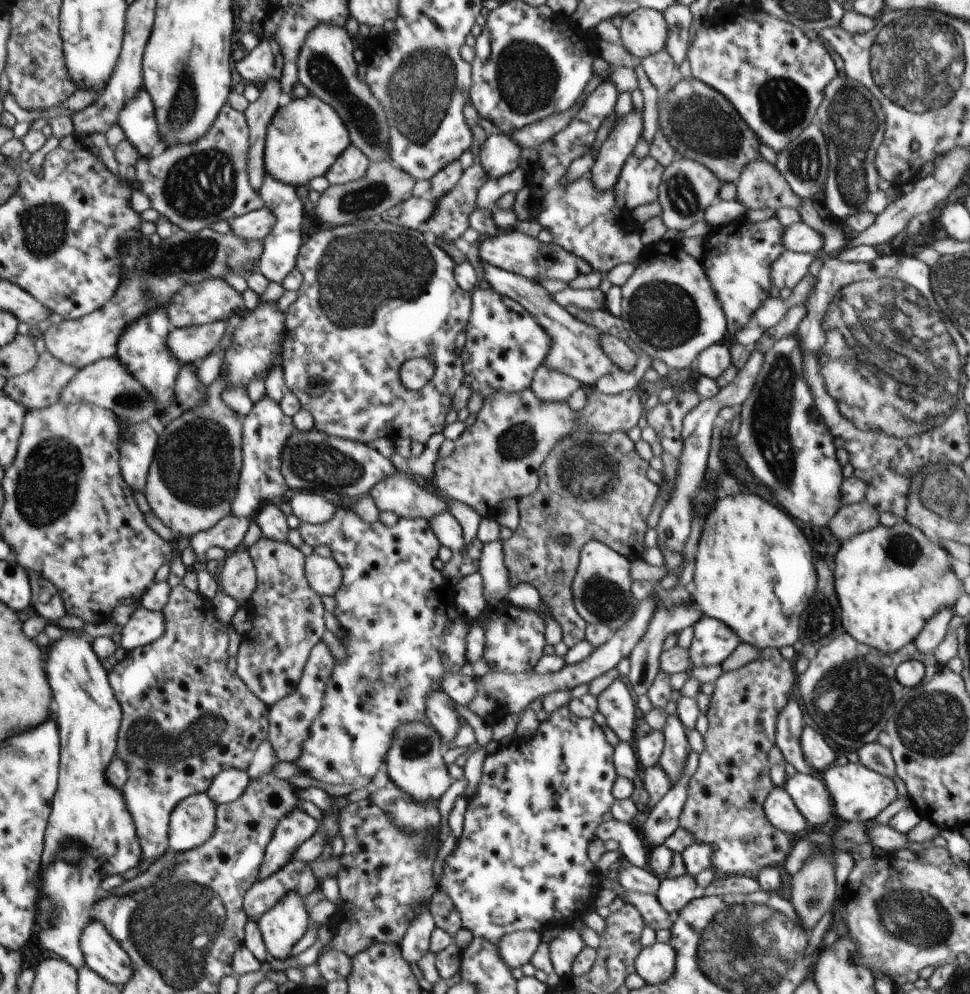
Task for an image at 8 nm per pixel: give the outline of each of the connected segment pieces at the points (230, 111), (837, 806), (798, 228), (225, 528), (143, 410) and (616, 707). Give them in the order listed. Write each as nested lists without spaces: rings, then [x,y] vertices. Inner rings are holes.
[[[226,104],[211,129],[199,140],[170,145],[156,158],[140,157],[135,165],[137,190],[150,199],[151,209],[158,212],[159,216],[166,217],[174,228],[182,231],[195,234],[217,221],[230,222],[233,218],[265,206],[262,195],[249,182],[249,147],[249,127],[245,115]]]
[[[861,763],[832,766],[823,772],[822,781],[828,790],[833,805],[834,814],[846,823],[866,823],[875,820],[889,805],[892,805],[899,795],[892,779],[871,769]]]
[[[802,220],[784,228],[781,242],[788,251],[816,254],[823,248],[823,237]]]
[[[228,516],[220,520],[215,527],[190,537],[190,547],[192,547],[196,557],[198,556],[198,566],[199,560],[200,566],[203,566],[206,552],[210,548],[222,548],[227,554],[234,553],[241,548],[251,521],[252,519]]]
[[[114,356],[103,359],[82,368],[75,375],[59,396],[59,403],[76,405],[81,403],[94,404],[98,407],[111,409],[116,417],[134,423],[146,423],[151,416],[158,414],[151,394]]]
[[[618,677],[597,697],[597,710],[604,716],[606,719],[607,726],[616,734],[616,737],[619,740],[625,741],[629,744],[629,740],[634,738],[634,732],[635,732],[635,722],[637,718],[639,717],[639,711],[635,706],[635,697],[632,694],[632,691],[630,689],[630,686],[626,686],[622,680],[620,680]]]

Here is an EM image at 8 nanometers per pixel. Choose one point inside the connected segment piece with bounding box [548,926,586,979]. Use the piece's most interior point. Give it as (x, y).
(564, 948)

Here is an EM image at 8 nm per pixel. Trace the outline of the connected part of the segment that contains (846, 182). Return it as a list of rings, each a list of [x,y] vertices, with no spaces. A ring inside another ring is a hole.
[[[840,74],[827,85],[816,119],[829,151],[829,174],[824,189],[828,210],[840,224],[856,212],[881,214],[890,201],[877,186],[875,155],[885,134],[885,115],[878,100],[862,84]]]

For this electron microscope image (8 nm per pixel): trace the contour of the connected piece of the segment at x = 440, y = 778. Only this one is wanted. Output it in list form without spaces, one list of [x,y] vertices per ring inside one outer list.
[[[429,722],[399,727],[385,761],[391,784],[406,792],[413,800],[439,802],[454,782],[444,762],[444,752],[444,744]]]

